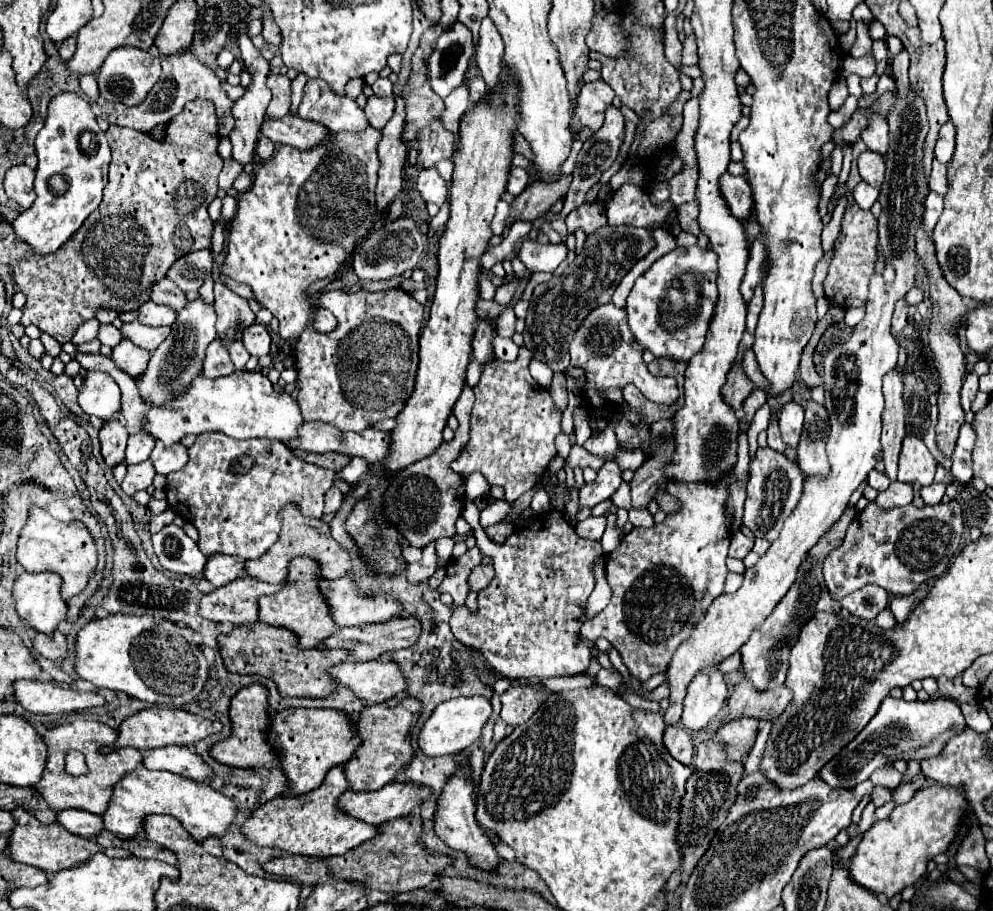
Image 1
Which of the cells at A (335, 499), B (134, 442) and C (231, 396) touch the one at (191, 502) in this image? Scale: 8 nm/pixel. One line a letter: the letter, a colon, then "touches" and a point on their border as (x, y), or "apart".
A: touches (323, 497)
B: apart
C: touches (242, 439)

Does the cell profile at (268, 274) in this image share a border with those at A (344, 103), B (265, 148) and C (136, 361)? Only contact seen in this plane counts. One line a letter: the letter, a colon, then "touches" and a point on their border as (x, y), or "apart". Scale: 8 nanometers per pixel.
A: touches (351, 132)
B: touches (271, 155)
C: apart

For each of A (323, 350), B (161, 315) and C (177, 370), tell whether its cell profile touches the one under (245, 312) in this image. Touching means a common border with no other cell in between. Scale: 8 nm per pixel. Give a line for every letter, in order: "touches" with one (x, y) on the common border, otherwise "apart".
A: apart
B: apart
C: touches (215, 321)

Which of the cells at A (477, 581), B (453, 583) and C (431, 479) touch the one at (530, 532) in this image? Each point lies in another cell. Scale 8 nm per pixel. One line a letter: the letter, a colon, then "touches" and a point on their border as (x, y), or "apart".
A: touches (490, 580)
B: touches (480, 549)
C: touches (462, 508)

